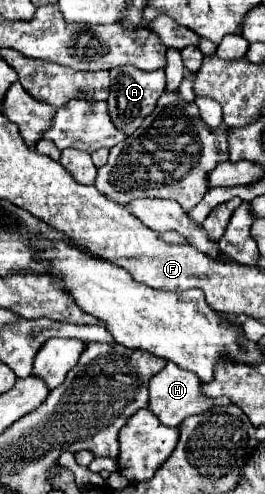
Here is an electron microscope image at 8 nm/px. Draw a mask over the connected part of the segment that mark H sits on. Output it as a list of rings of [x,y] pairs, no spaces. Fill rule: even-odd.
[[[168,362],[164,366],[162,372],[154,374],[150,378],[150,384],[148,384],[148,390],[150,390],[150,402],[148,402],[148,410],[152,414],[158,416],[158,420],[164,424],[164,426],[178,426],[186,416],[192,416],[192,414],[200,414],[200,412],[206,412],[214,406],[224,406],[224,404],[230,404],[228,398],[206,398],[202,392],[200,392],[200,378],[190,372],[190,370],[184,370],[184,368],[178,368],[174,366],[174,362]]]

